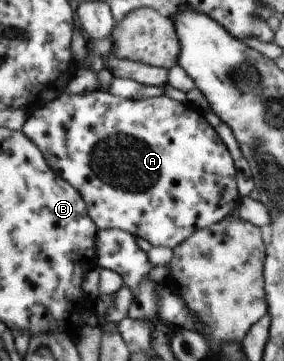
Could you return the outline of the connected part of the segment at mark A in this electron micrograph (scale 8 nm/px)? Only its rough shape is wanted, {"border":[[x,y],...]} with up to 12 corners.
{"border":[[63,93],[22,132],[99,230],[173,250],[241,199],[197,108]]}

